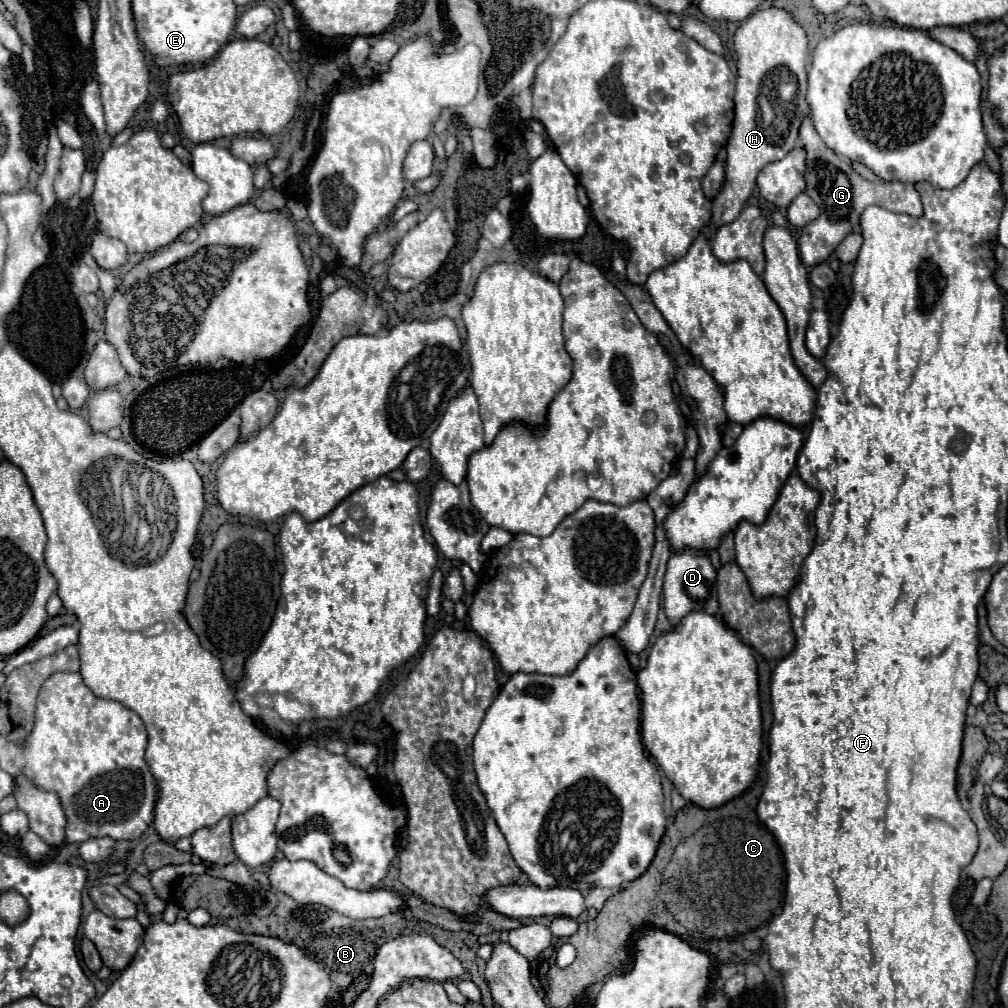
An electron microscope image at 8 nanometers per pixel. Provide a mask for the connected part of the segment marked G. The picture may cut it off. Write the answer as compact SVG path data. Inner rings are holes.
M805 118L799 128L799 140L801 146L807 152L807 170L805 170L805 182L807 182L807 196L815 200L815 204L821 208L821 214L815 222L805 226L799 236L799 256L805 266L821 264L835 248L837 244L853 232L853 228L859 224L859 216L863 208L867 206L881 206L891 212L909 214L909 216L921 216L921 200L913 184L905 182L869 182L861 178L847 162L839 160L831 148L823 144L819 134L815 132L815 126L811 118Z

